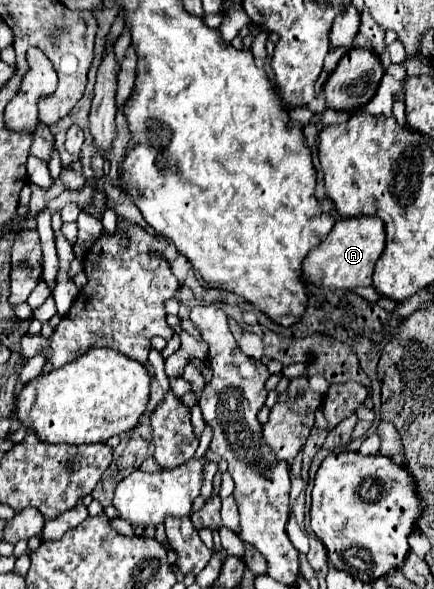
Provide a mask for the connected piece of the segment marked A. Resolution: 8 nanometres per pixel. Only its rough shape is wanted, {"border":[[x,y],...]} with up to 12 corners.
{"border":[[379,218],[337,220],[303,260],[323,288],[371,286]]}

